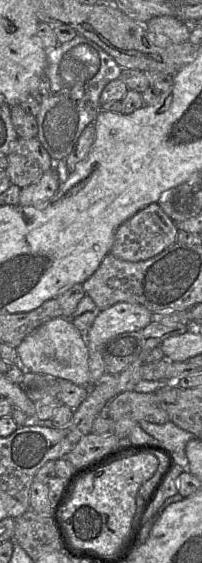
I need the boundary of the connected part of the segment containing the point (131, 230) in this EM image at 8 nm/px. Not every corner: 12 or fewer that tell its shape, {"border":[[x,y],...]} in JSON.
{"border":[[151,203],[118,227],[109,254],[147,260],[175,243],[175,222]]}

